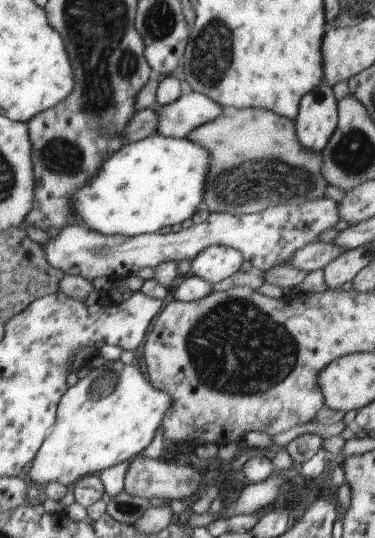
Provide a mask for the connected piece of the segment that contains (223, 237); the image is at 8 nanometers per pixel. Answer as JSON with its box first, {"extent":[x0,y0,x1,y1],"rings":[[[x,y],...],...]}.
{"extent":[43,197,340,282],"rings":[[[322,197],[306,201],[306,204],[270,206],[257,213],[212,212],[207,221],[194,223],[176,233],[170,231],[166,235],[144,233],[136,236],[108,236],[83,225],[72,225],[60,229],[56,238],[51,237],[44,244],[43,250],[52,267],[62,270],[65,275],[78,275],[89,281],[109,278],[115,282],[146,267],[155,270],[163,268],[166,263],[188,267],[202,250],[212,245],[238,249],[244,260],[252,264],[254,271],[265,273],[272,267],[288,265],[294,252],[306,244],[318,242],[322,232],[334,228],[340,221],[338,204],[340,202]]]}

